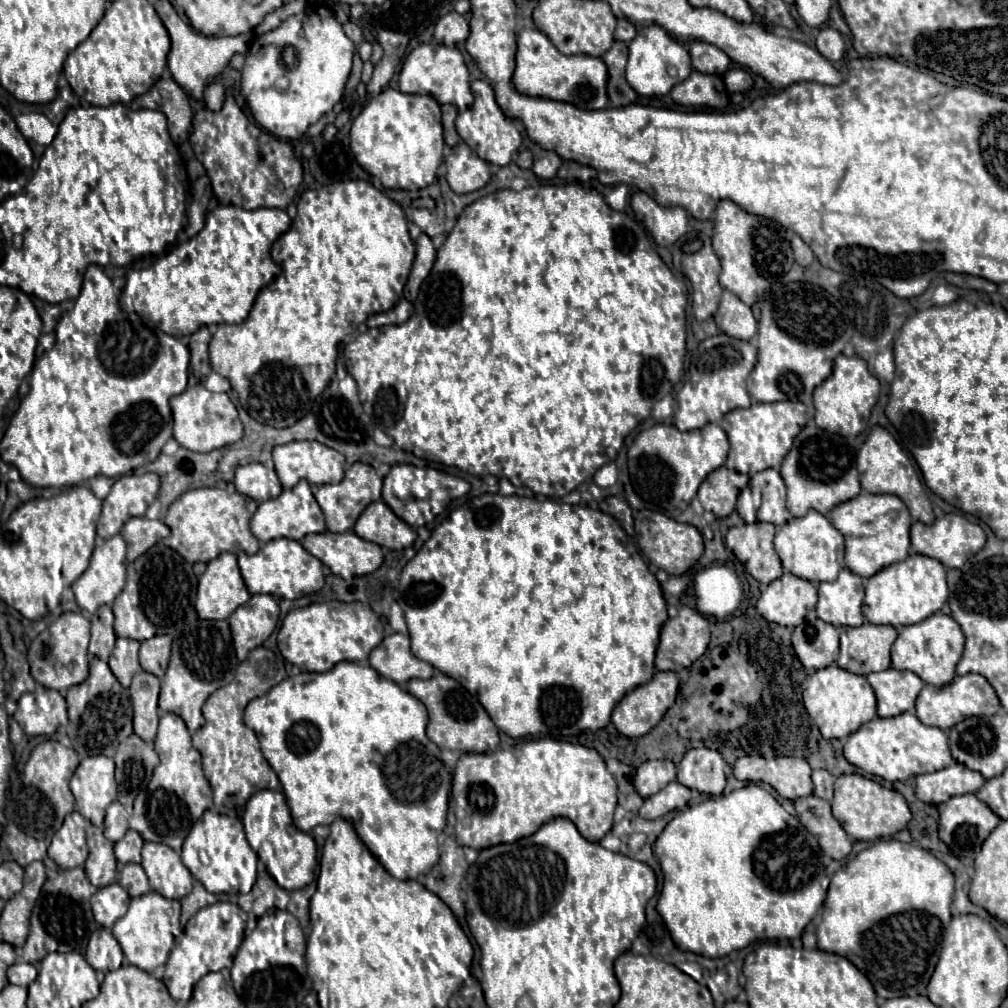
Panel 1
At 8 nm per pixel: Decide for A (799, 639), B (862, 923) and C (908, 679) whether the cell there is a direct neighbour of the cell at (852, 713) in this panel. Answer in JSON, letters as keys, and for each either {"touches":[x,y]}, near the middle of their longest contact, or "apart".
{"A":{"touches":[821,668]},"B":"apart","C":{"touches":[874,693]}}

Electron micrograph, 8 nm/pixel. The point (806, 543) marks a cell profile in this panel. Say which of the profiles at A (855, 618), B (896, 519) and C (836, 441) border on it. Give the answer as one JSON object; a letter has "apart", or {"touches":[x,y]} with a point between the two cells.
{"A":{"touches":[833,579]},"B":{"touches":[842,537]},"C":{"touches":[811,509]}}

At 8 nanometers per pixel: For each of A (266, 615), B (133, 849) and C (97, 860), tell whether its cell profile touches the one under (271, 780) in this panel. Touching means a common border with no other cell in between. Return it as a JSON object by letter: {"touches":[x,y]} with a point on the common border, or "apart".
{"A":{"touches":[249,652]},"B":"apart","C":"apart"}

